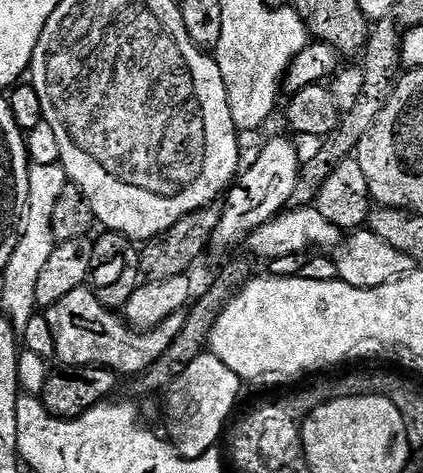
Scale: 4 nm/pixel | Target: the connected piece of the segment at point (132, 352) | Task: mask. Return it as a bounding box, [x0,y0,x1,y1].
[45,286,187,378]

